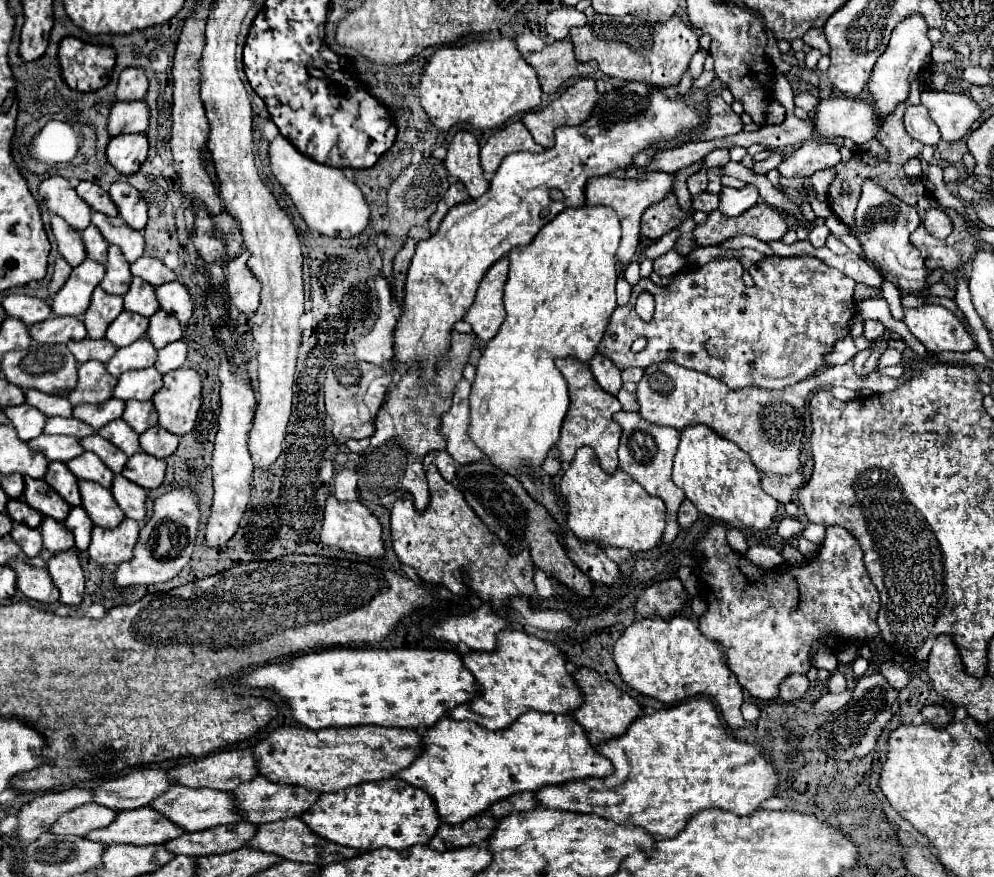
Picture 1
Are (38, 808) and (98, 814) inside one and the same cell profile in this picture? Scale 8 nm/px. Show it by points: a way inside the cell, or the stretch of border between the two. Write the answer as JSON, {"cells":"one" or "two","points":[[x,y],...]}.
{"cells":"two","points":[[50,832],[51,827],[62,814],[68,813],[81,805],[94,802]]}

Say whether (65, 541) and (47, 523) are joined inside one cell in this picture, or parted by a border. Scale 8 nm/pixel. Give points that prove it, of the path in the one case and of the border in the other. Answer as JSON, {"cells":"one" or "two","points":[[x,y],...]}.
{"cells":"one","points":[[56,534]]}

